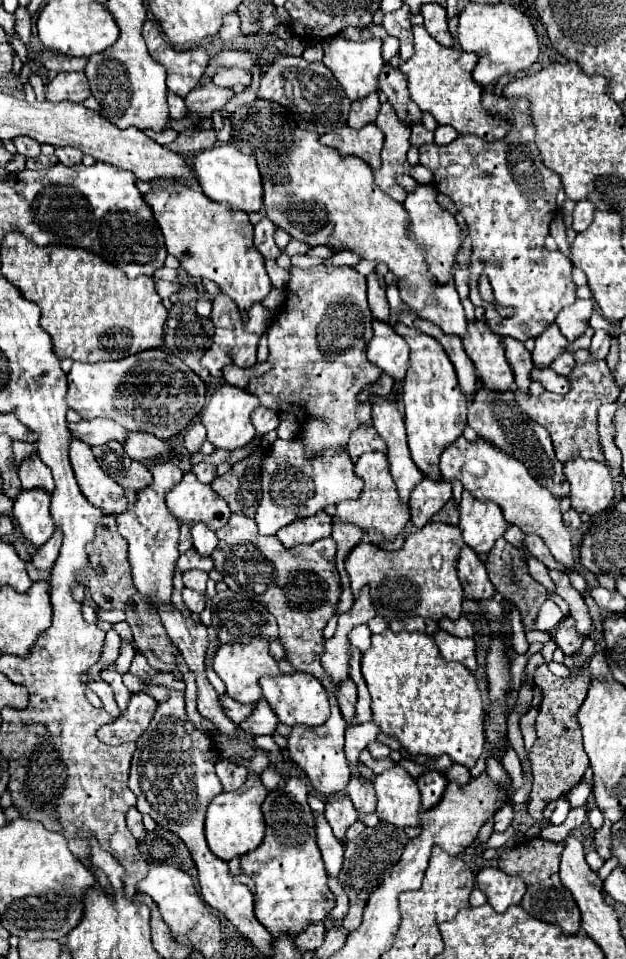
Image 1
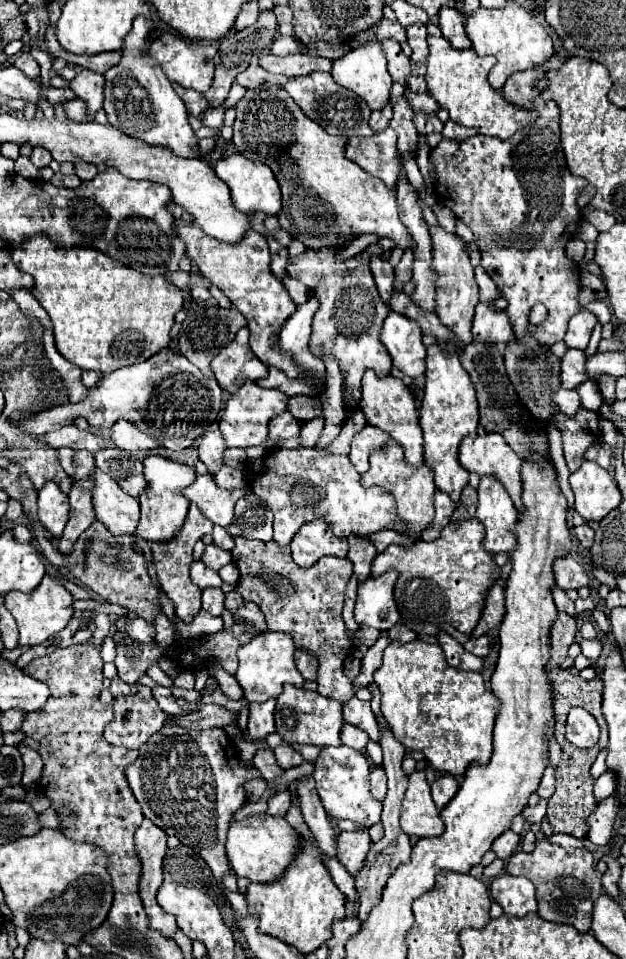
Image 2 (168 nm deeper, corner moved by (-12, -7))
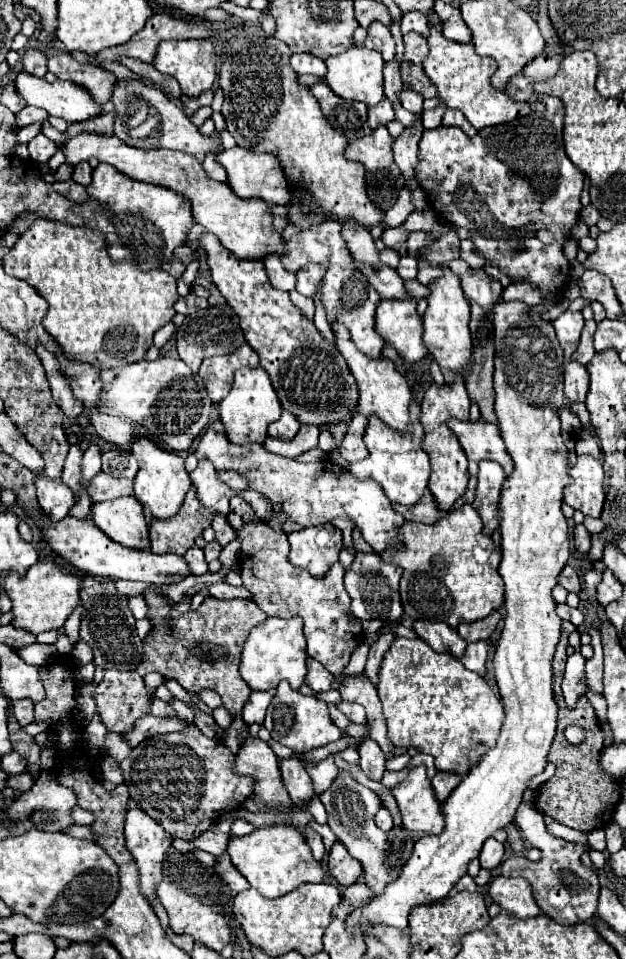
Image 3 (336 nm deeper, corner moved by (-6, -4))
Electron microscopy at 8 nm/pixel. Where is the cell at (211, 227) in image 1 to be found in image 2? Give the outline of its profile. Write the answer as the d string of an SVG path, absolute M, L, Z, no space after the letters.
M185 223L177 225L175 233L185 241L185 255L199 267L201 275L207 277L213 285L217 285L231 299L231 303L245 315L247 327L251 331L249 343L253 353L259 355L259 359L265 365L275 365L287 371L291 379L297 379L301 375L301 369L293 365L291 355L283 353L279 345L271 343L271 335L281 329L281 325L297 309L297 305L291 301L283 283L269 269L267 239L253 229L247 229L239 243L223 243L215 237L205 235L201 229L195 229Z

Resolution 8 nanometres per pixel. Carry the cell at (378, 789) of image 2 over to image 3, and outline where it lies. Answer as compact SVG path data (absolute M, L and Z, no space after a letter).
M365 738L357 750L361 756L359 766L363 768L363 772L373 780L381 780L381 776L385 772L385 754L379 748L379 744L373 742L371 738Z

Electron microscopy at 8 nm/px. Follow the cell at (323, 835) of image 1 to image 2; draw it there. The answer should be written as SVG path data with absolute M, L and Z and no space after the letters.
M311 775L299 781L297 793L299 793L299 803L301 803L305 823L309 825L319 849L329 859L337 859L337 839L335 839L337 831L335 825L331 823L331 817L327 815L327 811L319 801L319 795L315 791L315 781Z

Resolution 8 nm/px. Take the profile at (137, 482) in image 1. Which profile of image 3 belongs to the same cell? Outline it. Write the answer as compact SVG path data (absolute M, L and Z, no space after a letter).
M99 472L87 484L87 494L89 494L93 504L113 500L113 498L119 498L119 496L131 496L133 494L133 480L113 478L113 476L107 476L105 472Z

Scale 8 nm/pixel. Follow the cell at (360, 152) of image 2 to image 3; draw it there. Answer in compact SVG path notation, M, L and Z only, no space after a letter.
M385 126L377 128L373 134L365 136L365 138L359 138L359 140L351 140L347 144L347 150L345 150L345 158L347 160L353 160L353 162L361 162L365 166L365 184L367 184L367 194L369 194L369 200L381 208L383 212L387 212L395 202L397 202L397 196L401 192L401 188L405 186L405 178L401 176L401 170L397 168L395 160L393 160L393 152L391 152L391 146L393 146L395 138L387 132Z

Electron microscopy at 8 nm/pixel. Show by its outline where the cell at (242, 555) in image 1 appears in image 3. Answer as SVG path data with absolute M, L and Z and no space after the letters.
M247 522L237 534L241 538L241 578L243 586L253 592L253 602L267 616L301 616L305 622L307 654L319 660L331 674L339 674L347 666L353 650L365 638L361 620L351 614L351 598L343 588L345 568L337 562L325 578L313 578L307 570L291 566L291 562L287 560L287 534L277 532L267 522Z

